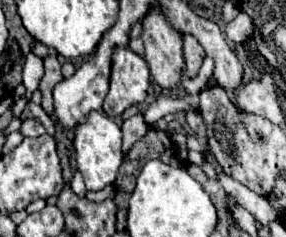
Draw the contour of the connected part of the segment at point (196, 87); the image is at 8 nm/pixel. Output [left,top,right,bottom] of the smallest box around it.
[180,58,213,94]

